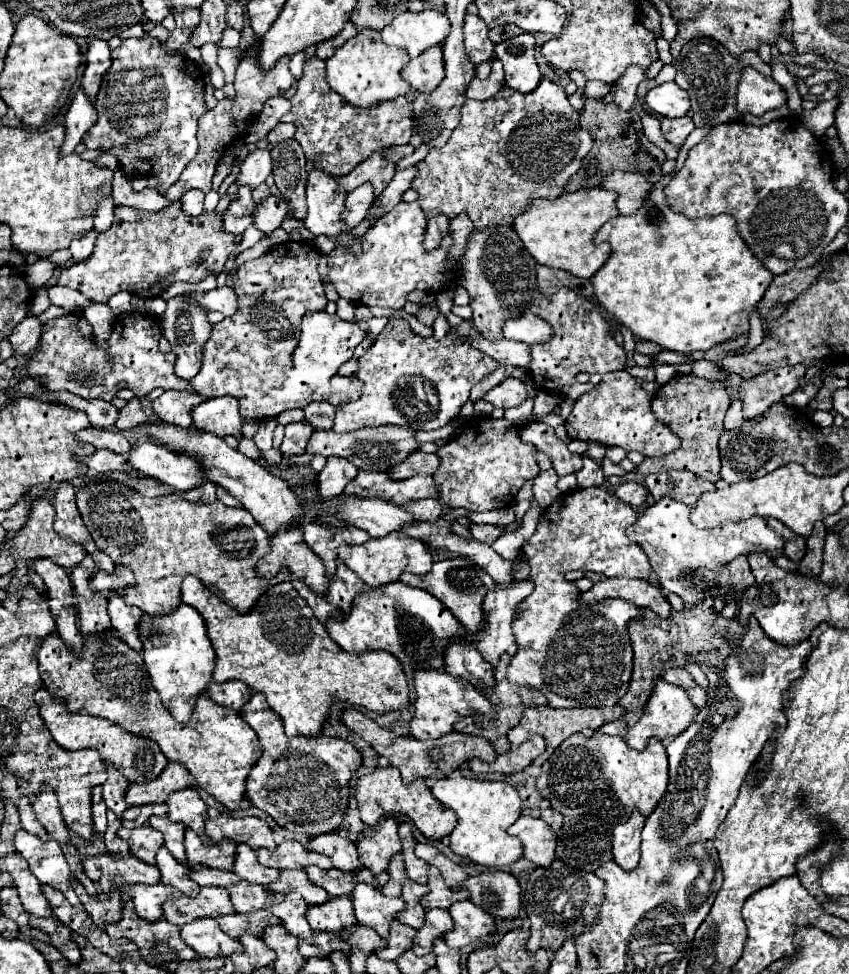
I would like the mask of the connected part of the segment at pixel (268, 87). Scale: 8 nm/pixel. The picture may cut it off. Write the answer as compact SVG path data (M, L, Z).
M285 56L283 60L277 62L277 66L269 72L263 72L257 64L257 58L245 58L241 60L239 68L237 68L237 74L235 74L235 100L221 100L213 110L209 110L201 120L199 120L199 132L197 132L197 138L199 138L199 154L185 166L179 182L167 190L167 198L171 202L179 200L187 190L201 190L201 192L209 192L211 190L211 178L215 174L215 166L219 162L219 158L225 154L225 148L229 148L233 142L237 142L245 128L247 128L247 122L253 120L251 116L257 116L261 110L263 110L263 104L265 100L269 98L275 98L275 96L283 96L293 84L293 76L289 72L289 56Z

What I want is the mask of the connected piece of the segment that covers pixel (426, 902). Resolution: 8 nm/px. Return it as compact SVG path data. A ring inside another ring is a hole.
M429 866L429 894L421 900L423 908L443 908L449 910L451 904L455 904L457 900L465 900L467 892L455 892L451 888L447 888L447 884L443 882L443 876L439 874L437 868Z

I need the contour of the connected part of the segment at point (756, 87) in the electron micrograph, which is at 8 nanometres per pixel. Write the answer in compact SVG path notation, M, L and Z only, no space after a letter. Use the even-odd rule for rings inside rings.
M745 68L737 90L737 110L763 116L787 104L787 92L773 78L761 76L755 68Z

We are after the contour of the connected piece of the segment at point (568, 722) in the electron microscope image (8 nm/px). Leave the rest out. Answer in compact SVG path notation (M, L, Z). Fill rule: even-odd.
M541 706L541 708L527 708L525 714L523 714L523 720L513 728L509 730L509 740L511 742L523 742L523 740L529 740L531 736L535 734L541 734L547 738L547 752L539 756L539 760L533 762L533 766L541 766L549 756L551 752L555 752L555 748L559 748L559 744L563 740L567 740L571 734L575 732L581 732L585 736L591 736L599 726L603 726L605 722L613 722L613 720L621 720L625 714L625 710L621 706L613 706L613 708L571 708L571 710L555 710L555 708L549 708L549 706Z

